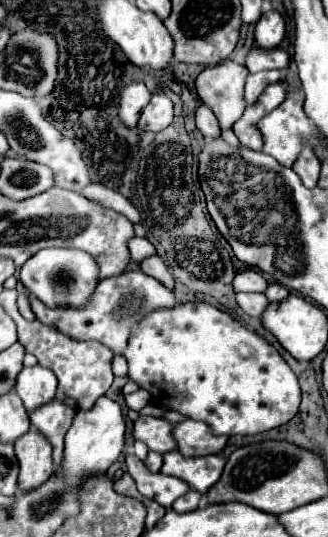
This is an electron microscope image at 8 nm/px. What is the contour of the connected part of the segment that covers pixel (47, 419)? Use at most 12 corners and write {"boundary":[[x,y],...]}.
{"boundary":[[54,399],[30,413],[32,427],[52,445],[62,465],[64,435],[76,411]]}

